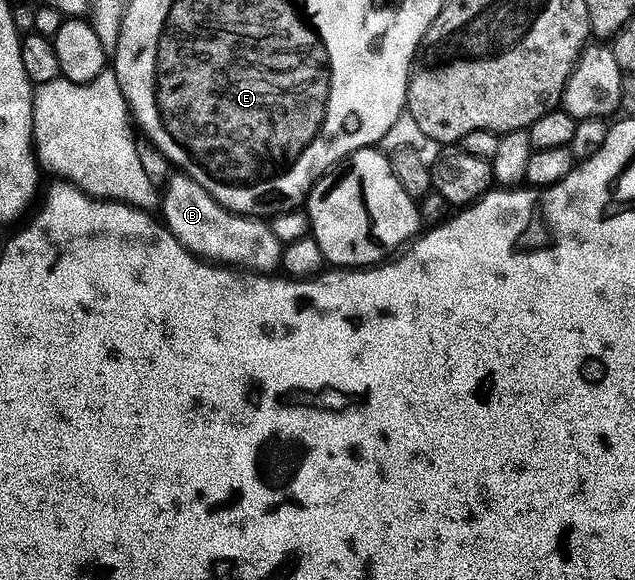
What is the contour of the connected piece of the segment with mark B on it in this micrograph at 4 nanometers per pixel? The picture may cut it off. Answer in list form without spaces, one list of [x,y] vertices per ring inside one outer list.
[[[176,171],[171,174],[168,185],[162,190],[163,211],[163,224],[168,226],[174,239],[201,261],[265,275],[275,274],[281,268],[285,246],[278,235],[274,235],[267,220],[232,213],[214,200],[206,187],[198,187],[198,183],[185,173]]]

